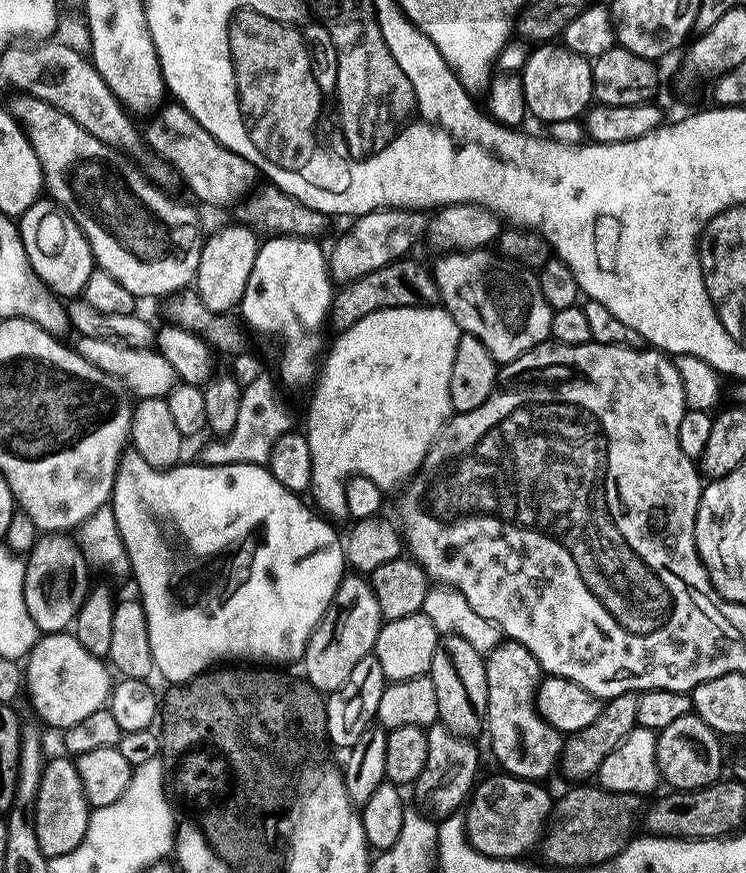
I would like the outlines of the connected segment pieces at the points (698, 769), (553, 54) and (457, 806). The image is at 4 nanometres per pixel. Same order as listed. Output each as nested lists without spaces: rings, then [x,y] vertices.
[[[689,714],[670,726],[659,729],[656,737],[656,761],[661,781],[672,790],[692,792],[696,788],[705,788],[721,779],[720,767],[724,764],[724,756],[720,753],[721,737],[702,718]]]
[[[544,42],[528,56],[524,64],[524,107],[540,120],[556,124],[559,120],[572,120],[593,103],[592,60],[564,47],[560,42]]]
[[[440,722],[427,729],[427,734],[426,766],[414,785],[414,791],[416,791],[414,804],[425,816],[439,822],[461,811],[462,805],[469,799],[477,783],[476,748],[474,746],[476,744],[451,733]]]

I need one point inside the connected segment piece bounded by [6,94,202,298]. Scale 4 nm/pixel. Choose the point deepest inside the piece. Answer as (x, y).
(137, 234)

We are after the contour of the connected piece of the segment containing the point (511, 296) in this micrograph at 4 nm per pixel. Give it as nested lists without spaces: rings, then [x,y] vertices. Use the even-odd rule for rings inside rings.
[[[462,251],[441,256],[436,276],[434,272],[439,303],[456,319],[461,333],[478,338],[497,362],[516,360],[551,337],[554,310],[546,298],[524,294],[530,292],[528,284],[484,284],[482,268],[474,268],[472,260],[462,260]]]

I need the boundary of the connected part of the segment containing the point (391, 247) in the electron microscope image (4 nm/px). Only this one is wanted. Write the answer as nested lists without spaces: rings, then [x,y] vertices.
[[[381,208],[378,212],[368,212],[351,221],[348,232],[336,240],[332,252],[327,253],[326,265],[329,277],[337,285],[343,286],[349,281],[362,278],[371,271],[385,267],[397,260],[407,257],[416,239],[421,239],[426,228],[426,220],[419,211],[401,210],[399,208]]]

